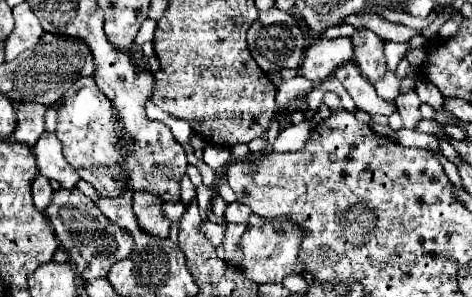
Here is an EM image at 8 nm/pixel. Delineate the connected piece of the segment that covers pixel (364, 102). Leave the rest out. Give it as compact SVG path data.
M349 61L349 63L341 65L335 71L335 77L343 83L347 93L355 101L357 109L361 109L361 111L365 111L369 115L391 115L391 113L397 111L395 105L383 101L375 93L375 87L361 75L361 69L357 67L355 61Z

